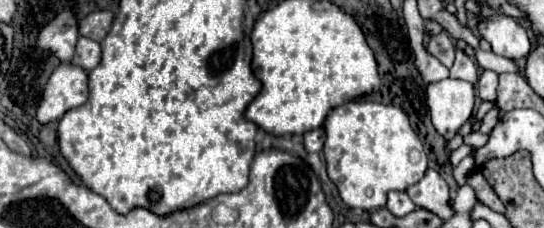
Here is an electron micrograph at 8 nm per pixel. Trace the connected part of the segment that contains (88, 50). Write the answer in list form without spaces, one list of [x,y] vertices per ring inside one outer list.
[[[79,37],[71,63],[77,67],[83,67],[89,73],[95,65],[99,65],[99,59],[101,59],[99,43],[93,39],[87,39],[87,37]]]

